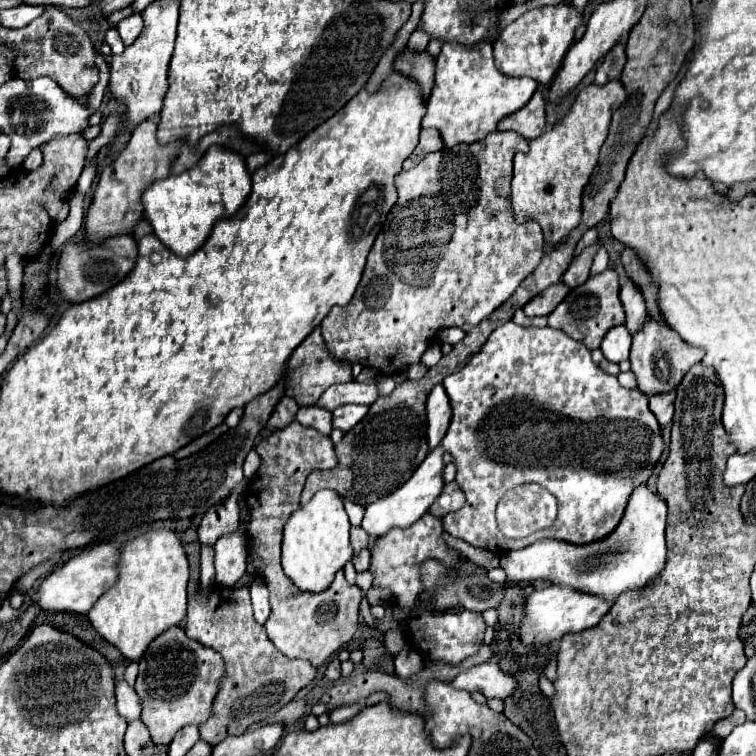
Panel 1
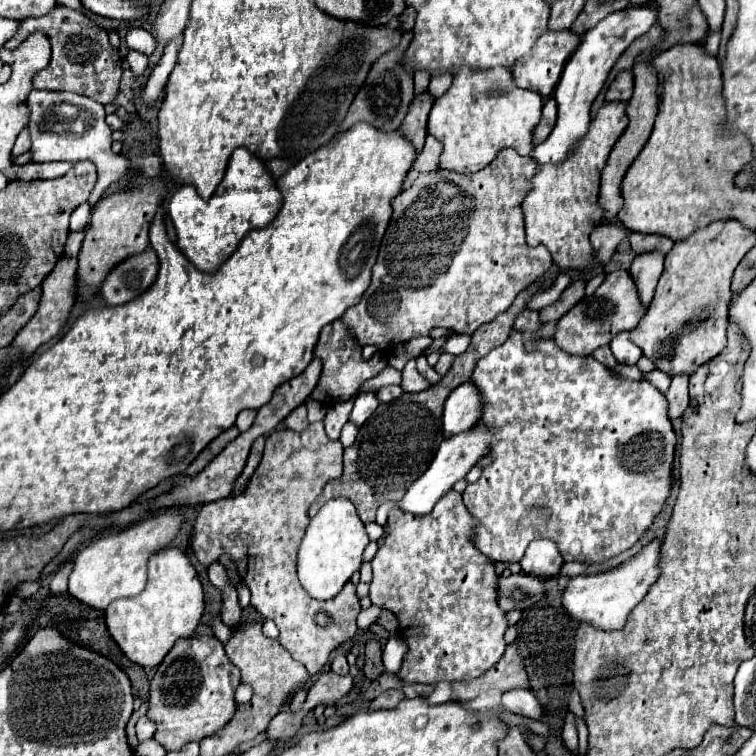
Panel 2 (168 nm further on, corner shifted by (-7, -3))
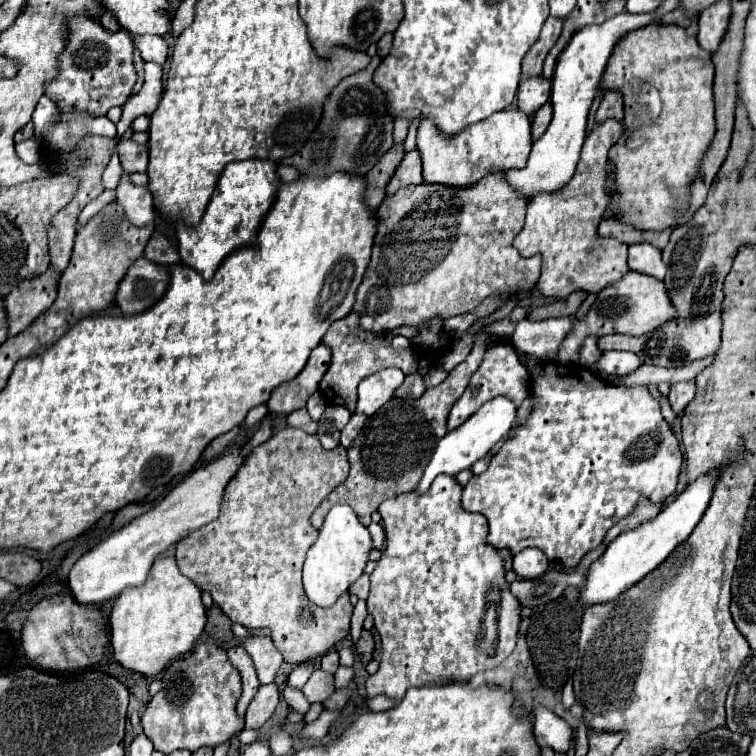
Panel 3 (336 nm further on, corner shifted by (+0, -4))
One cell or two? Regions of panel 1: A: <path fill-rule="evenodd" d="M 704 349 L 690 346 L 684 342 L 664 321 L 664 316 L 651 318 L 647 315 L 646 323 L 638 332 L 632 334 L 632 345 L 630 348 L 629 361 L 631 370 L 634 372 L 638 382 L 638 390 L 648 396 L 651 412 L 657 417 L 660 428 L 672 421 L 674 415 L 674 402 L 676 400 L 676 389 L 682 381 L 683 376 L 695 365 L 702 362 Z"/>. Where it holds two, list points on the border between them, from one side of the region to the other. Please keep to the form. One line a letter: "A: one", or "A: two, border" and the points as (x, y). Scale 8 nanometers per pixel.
A: two, border (675, 389), (661, 393), (652, 393), (648, 397)

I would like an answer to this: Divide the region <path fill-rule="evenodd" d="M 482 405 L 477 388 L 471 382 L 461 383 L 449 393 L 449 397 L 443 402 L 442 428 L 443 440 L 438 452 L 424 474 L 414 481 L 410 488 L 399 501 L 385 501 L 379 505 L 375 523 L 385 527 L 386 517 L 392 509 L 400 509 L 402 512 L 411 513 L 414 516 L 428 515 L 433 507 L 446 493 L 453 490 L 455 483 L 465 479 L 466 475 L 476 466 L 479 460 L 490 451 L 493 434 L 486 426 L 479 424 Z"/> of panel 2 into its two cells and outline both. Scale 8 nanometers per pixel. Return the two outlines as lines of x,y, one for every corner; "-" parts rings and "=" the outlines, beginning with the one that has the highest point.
470,381
461,383
443,402
443,436
448,439
468,431
479,422
481,413
481,400
475,385
=
477,423
475,426
468,429
460,435
455,437
449,437
443,440
438,448
438,452
424,474
422,474
418,480
414,481
410,488
406,490
406,493
402,496
399,501
385,501
379,505
375,523
385,527
386,517
388,517
392,509
400,509
402,512
411,513
414,516
425,516
428,515
433,507
442,499
446,493
453,490
455,483
461,479
465,479
466,475
476,466
479,460
486,456
490,451
490,446
493,441
493,434
489,432
486,426

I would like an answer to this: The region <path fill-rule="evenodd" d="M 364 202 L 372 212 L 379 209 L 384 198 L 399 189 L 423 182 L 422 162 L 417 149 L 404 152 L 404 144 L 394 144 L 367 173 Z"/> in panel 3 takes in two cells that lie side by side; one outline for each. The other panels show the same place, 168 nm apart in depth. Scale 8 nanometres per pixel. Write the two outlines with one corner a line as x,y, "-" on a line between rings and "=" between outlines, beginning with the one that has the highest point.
394,144
381,157
379,163
375,164
370,173
367,173
364,202
372,212
377,211
386,198
386,186
393,177
397,166
403,161
405,153
404,144
=
413,149
411,152
405,153
403,161
397,166
393,177
386,186
386,197
393,196
399,189
422,182
422,162
418,150

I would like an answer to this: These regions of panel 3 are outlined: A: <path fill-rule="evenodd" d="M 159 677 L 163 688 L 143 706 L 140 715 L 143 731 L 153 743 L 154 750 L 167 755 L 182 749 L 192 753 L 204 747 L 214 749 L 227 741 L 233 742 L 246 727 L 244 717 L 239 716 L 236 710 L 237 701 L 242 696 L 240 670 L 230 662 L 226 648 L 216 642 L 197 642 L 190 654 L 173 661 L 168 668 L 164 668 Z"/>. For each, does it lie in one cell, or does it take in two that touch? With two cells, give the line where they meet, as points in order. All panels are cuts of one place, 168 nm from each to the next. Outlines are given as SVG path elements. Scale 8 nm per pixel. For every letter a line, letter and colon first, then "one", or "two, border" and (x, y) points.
A: one

